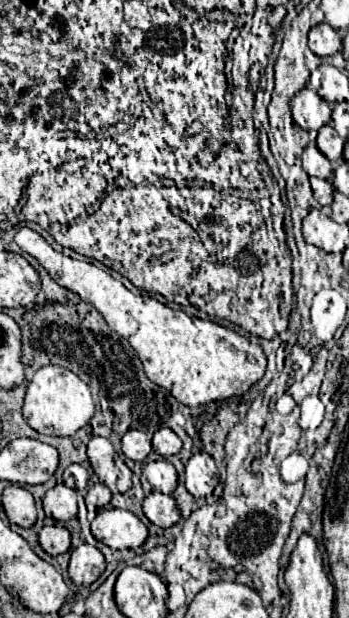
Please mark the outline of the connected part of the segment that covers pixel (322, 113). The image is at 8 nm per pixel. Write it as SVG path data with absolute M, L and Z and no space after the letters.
M303 88L291 100L291 116L299 128L309 132L331 122L331 108L317 92Z

